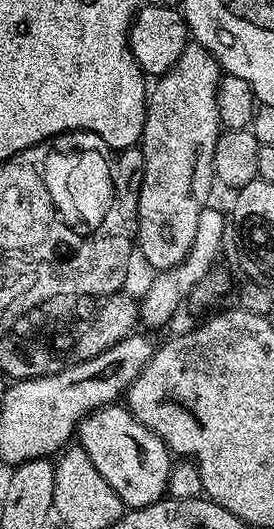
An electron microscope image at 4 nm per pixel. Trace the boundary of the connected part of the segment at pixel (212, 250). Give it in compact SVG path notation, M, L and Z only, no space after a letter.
M209 206L202 210L198 216L198 227L188 256L179 264L178 268L168 268L166 271L156 272L142 298L140 296L138 304L139 321L142 326L144 324L150 328L160 328L173 318L180 306L180 302L185 303L193 287L213 271L222 244L226 242L227 232L227 217L225 220L223 214L215 206Z

